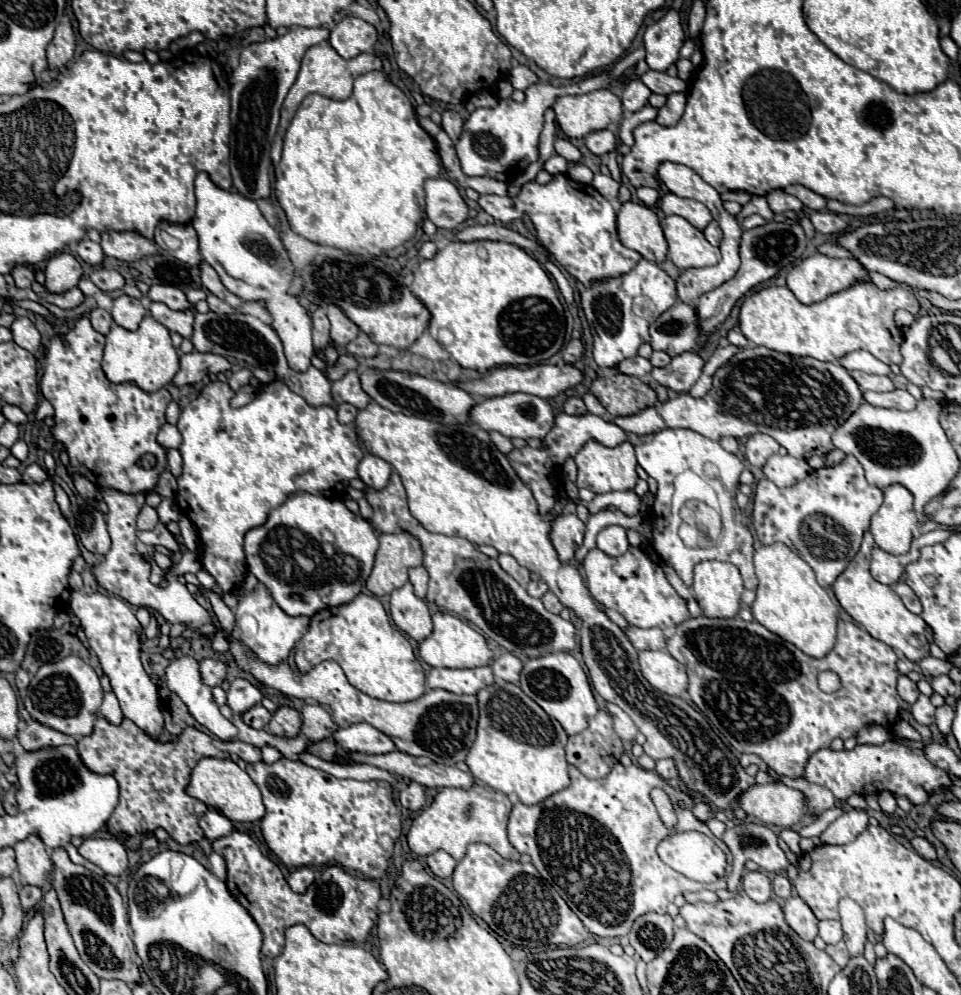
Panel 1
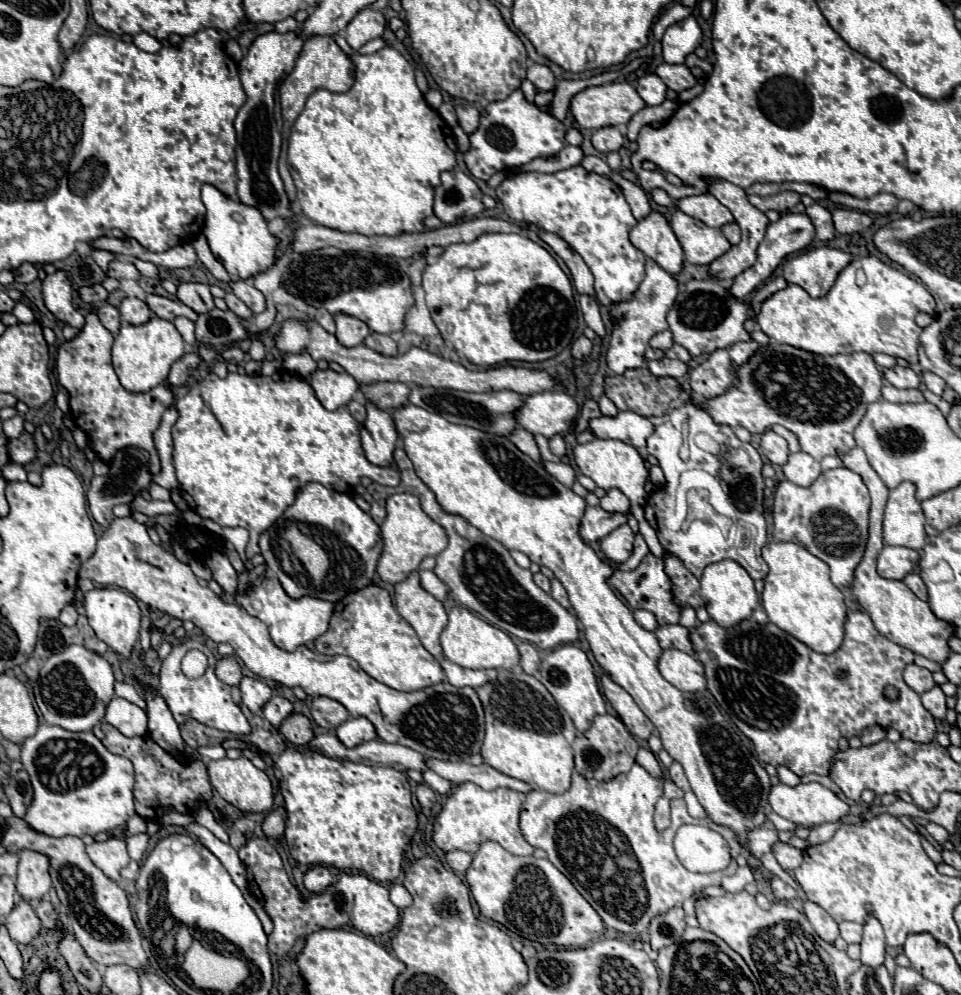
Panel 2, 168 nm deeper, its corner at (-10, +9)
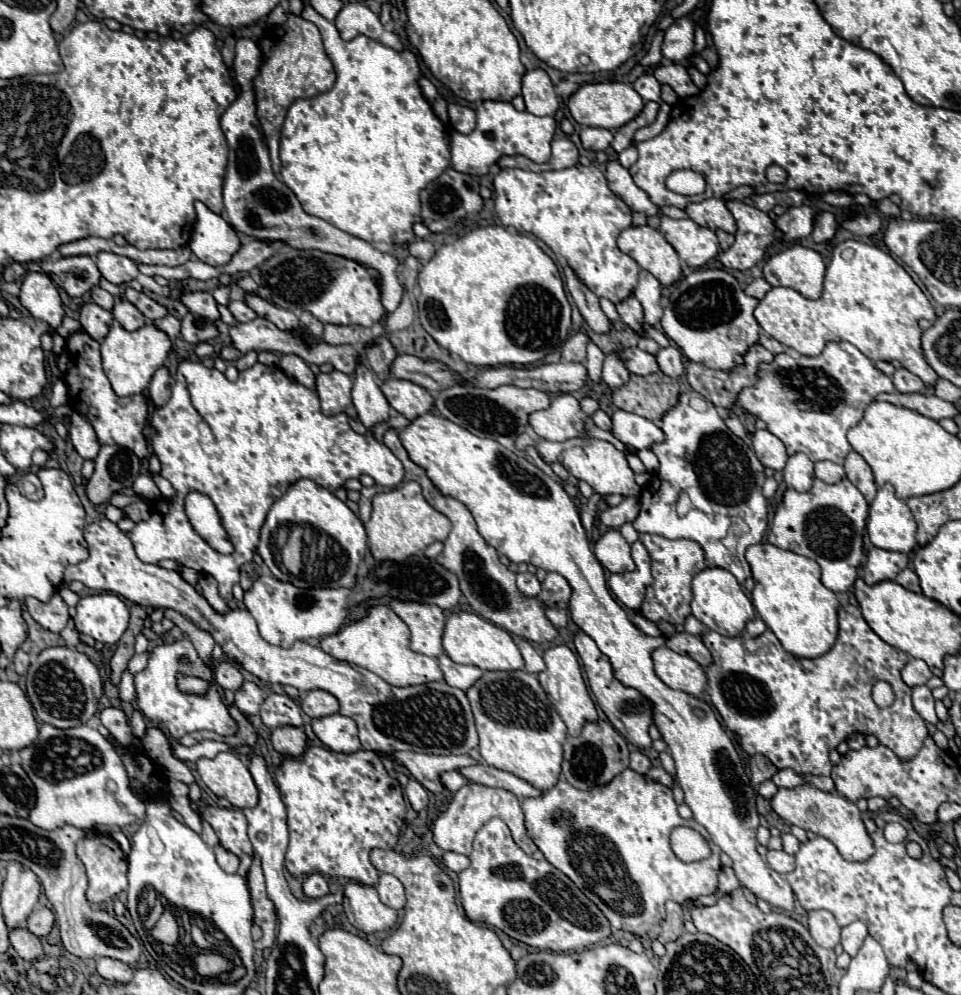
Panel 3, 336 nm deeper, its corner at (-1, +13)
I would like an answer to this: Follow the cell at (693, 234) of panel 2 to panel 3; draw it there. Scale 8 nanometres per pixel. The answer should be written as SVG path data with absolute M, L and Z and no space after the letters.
M663 215L661 233L689 267L703 267L719 253L715 231L701 227L691 219L671 219Z

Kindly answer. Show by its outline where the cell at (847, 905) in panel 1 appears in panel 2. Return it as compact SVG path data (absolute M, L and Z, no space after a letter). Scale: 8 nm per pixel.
M870 917L870 921L864 925L864 939L862 939L862 965L868 967L882 967L886 957L886 941L884 931L876 919Z

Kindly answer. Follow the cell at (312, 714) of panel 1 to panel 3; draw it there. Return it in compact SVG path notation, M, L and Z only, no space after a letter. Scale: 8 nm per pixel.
M307 691L301 699L301 709L305 715L309 715L311 719L319 719L319 717L327 717L339 711L339 701L327 693L327 691Z

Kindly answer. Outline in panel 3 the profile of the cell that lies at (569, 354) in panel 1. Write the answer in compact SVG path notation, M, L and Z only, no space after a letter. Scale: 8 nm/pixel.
M577 331L575 335L571 335L565 345L563 345L563 359L565 361L585 361L585 347L587 347L587 341L589 337L583 333L583 331Z

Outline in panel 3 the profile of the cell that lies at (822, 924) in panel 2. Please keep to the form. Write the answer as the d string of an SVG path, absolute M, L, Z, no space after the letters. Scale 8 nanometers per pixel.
M809 911L809 933L817 945L833 949L839 943L839 931L841 927L829 911Z

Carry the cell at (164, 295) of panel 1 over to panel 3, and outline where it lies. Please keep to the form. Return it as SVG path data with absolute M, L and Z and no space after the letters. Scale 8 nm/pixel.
M187 291L181 295L181 303L195 315L201 315L201 317L207 317L213 321L219 319L217 303L211 297L211 293L207 293L207 291Z

